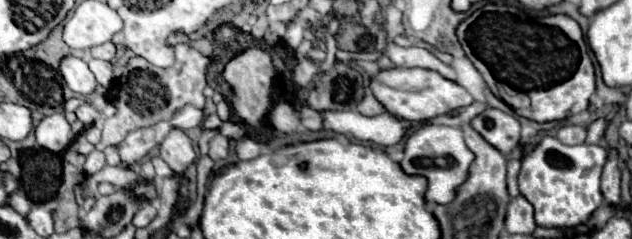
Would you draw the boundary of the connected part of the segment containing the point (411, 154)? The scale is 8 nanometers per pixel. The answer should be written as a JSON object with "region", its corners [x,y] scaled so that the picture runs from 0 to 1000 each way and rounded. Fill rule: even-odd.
{"region":[[[669,527],[660,536],[653,561],[644,569],[641,594],[641,661],[634,669],[634,703],[644,728],[666,728],[679,753],[679,795],[676,795],[676,837],[707,854],[720,820],[720,787],[736,762],[739,745],[739,703],[748,678],[748,644],[736,611],[733,552],[729,536],[714,536],[714,527]]]}

